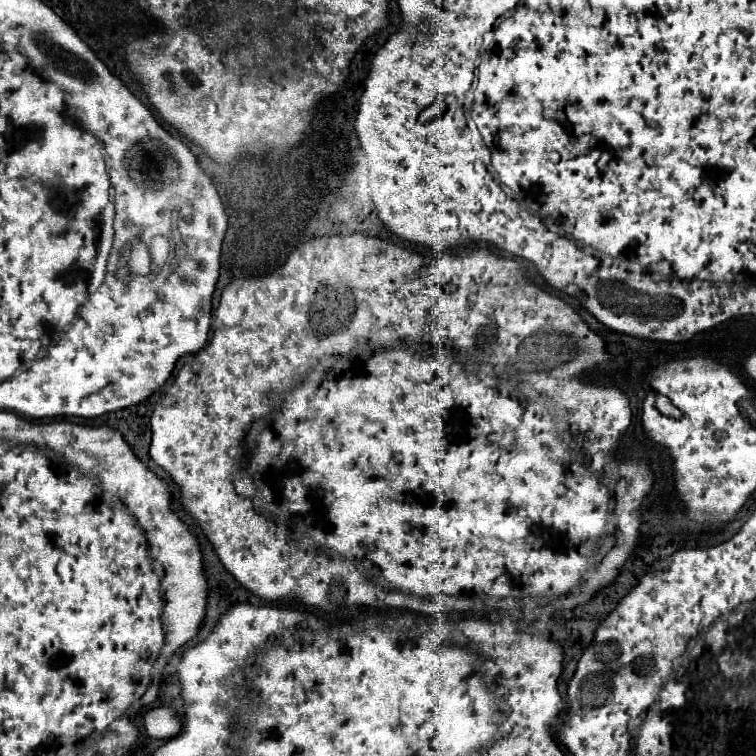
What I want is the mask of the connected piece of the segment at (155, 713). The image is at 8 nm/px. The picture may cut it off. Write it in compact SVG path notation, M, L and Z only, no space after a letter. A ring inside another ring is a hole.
M151 708L145 716L143 716L143 724L147 728L147 734L151 738L173 738L177 736L177 732L181 732L181 720L175 714L173 708Z

